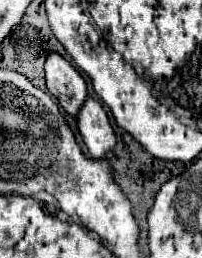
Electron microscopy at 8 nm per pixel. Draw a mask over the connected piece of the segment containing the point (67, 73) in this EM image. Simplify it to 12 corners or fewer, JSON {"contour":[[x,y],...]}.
{"contour":[[48,52],[46,86],[76,116],[86,82],[58,52]]}

